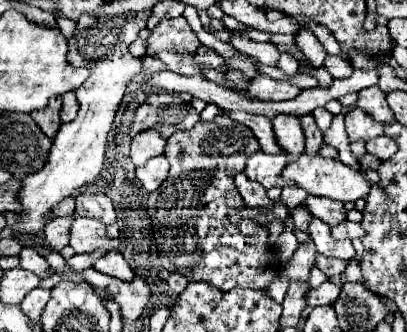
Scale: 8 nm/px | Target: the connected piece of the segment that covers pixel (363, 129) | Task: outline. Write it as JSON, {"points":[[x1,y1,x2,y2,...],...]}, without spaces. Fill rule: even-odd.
{"points":[[354,107,346,113,346,133,350,141,368,141,372,137,382,135,382,123,376,123,368,113,364,113,362,109]]}

